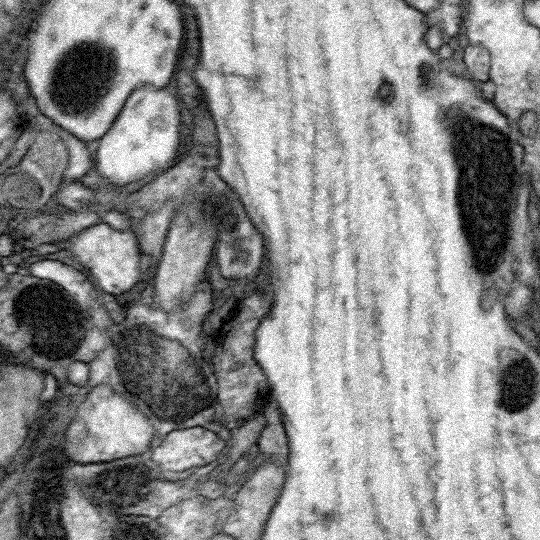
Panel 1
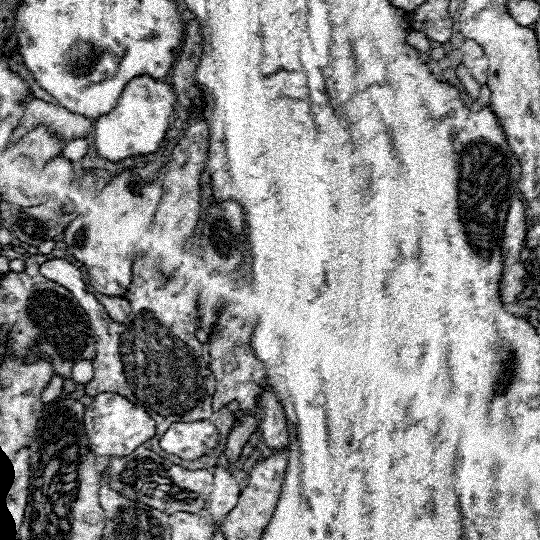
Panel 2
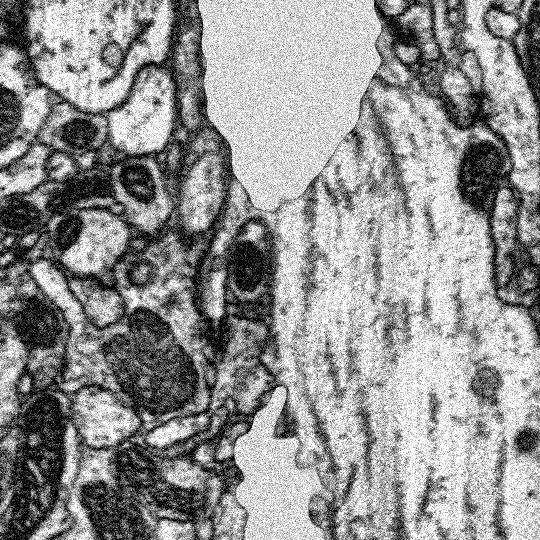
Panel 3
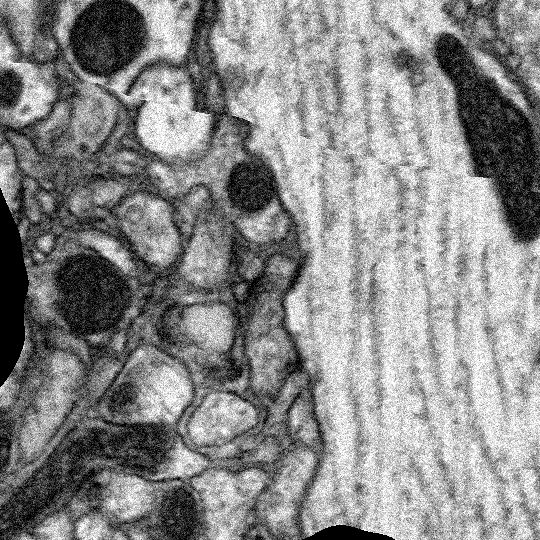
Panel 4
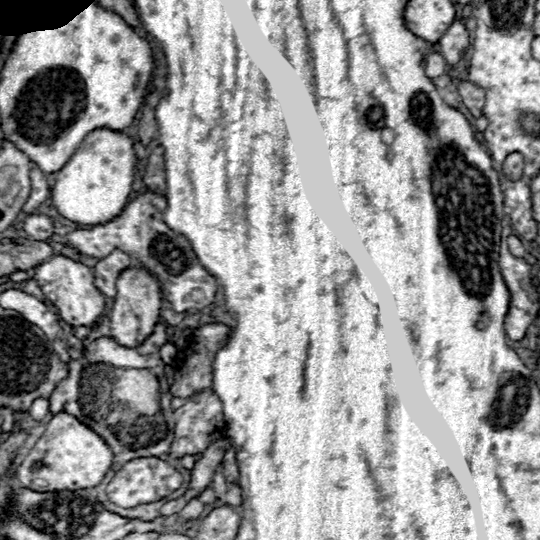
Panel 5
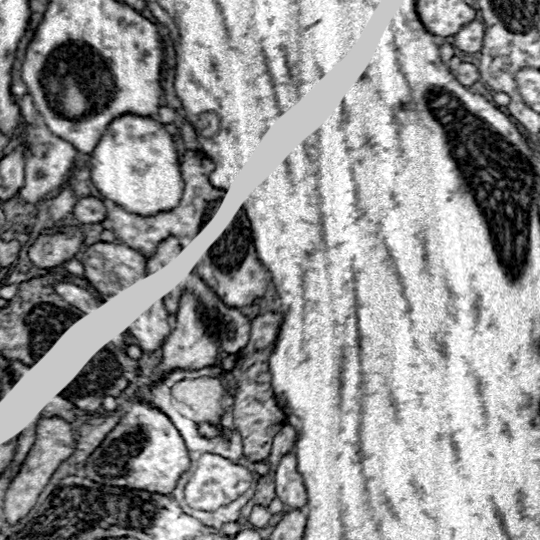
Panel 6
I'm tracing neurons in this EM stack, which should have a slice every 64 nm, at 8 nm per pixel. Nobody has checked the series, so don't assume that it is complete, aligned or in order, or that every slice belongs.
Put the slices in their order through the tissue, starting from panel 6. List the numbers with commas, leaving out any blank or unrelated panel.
6, 4, 5, 1, 2, 3

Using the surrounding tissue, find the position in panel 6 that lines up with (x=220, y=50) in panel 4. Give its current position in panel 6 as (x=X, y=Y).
(x=190, y=99)

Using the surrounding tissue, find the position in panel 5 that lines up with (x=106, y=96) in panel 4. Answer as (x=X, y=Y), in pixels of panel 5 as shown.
(x=24, y=163)

